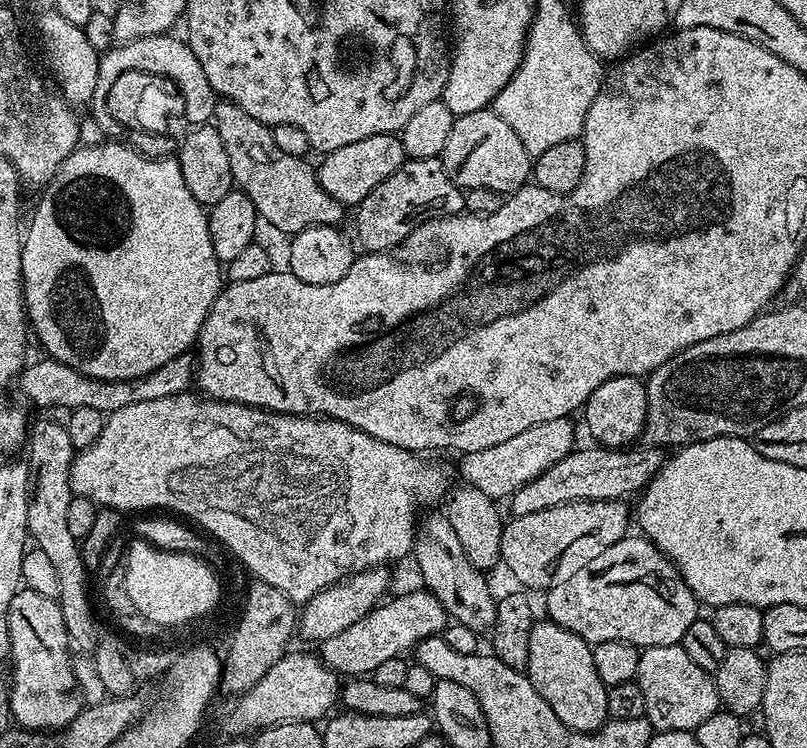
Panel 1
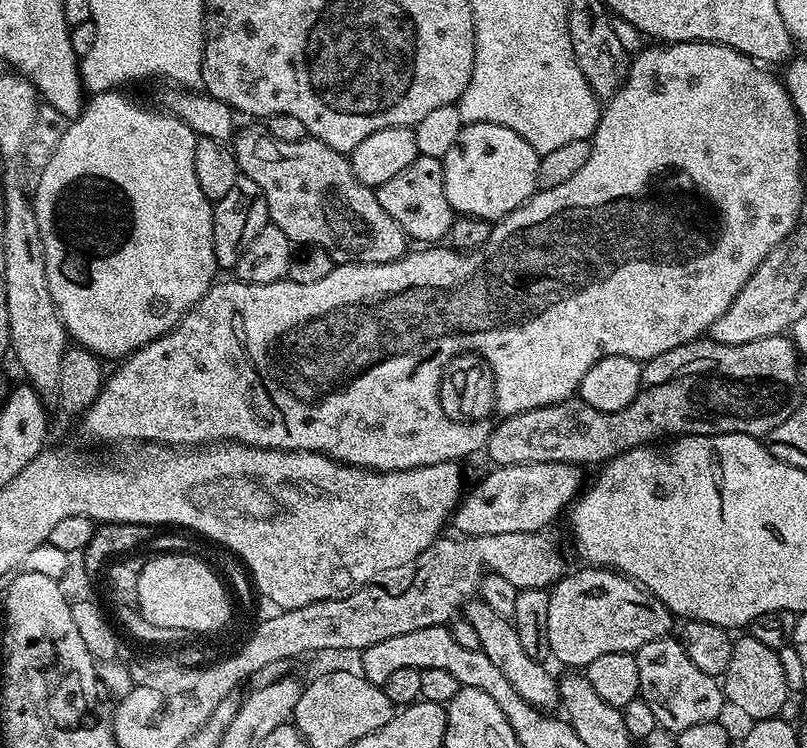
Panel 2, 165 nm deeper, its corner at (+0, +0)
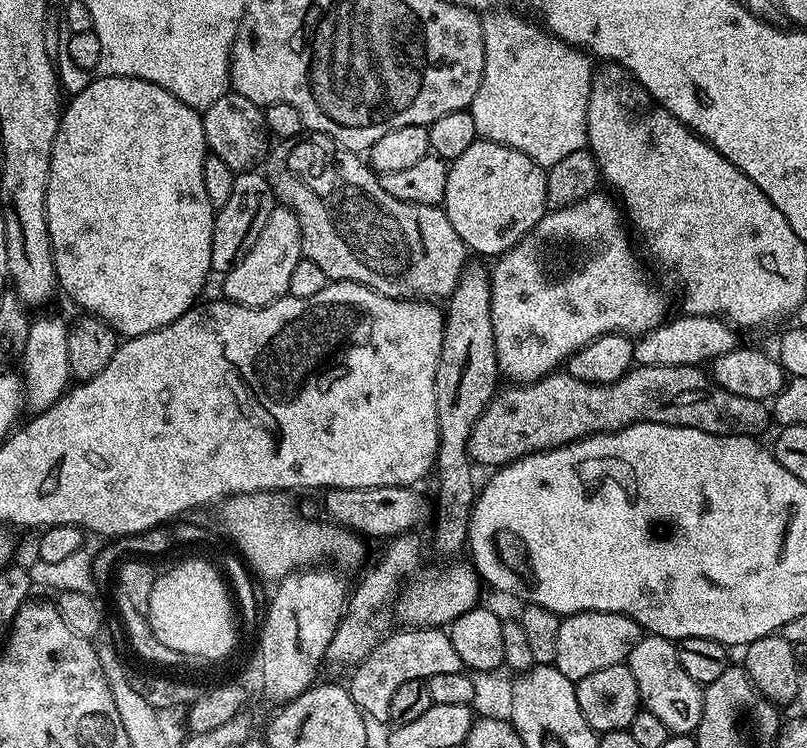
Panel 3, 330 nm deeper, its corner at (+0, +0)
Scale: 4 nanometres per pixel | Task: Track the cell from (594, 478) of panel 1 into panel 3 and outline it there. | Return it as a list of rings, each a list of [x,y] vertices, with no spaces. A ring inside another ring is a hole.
[[[378,486],[377,488],[333,488],[331,490],[325,491],[323,493],[324,496],[324,508],[328,511],[327,519],[331,521],[333,524],[338,524],[342,528],[349,529],[361,537],[369,538],[368,536],[384,536],[383,538],[391,538],[393,536],[402,536],[408,533],[411,533],[413,530],[416,530],[416,527],[419,526],[420,523],[423,522],[424,519],[429,519],[430,516],[430,500],[423,496],[422,493],[416,492],[415,487],[409,486],[407,488],[403,488],[402,486]]]

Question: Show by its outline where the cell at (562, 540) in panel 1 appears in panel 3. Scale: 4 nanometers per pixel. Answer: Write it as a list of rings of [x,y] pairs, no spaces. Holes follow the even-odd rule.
[[[448,562],[445,568],[421,567],[416,575],[400,589],[396,597],[394,616],[409,628],[444,628],[462,614],[477,607],[482,581],[471,563]]]

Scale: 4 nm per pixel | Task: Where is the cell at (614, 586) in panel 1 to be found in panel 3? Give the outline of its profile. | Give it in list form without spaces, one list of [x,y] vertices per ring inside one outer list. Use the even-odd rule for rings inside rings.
[[[576,612],[563,617],[558,626],[558,650],[554,666],[566,674],[566,678],[574,682],[581,680],[586,678],[586,674],[594,674],[594,670],[606,670],[606,666],[625,663],[634,646],[638,646],[641,635],[640,624],[626,614]]]

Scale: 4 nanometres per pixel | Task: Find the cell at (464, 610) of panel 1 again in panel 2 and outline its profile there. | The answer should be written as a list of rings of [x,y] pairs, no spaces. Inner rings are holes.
[[[473,598],[464,605],[462,619],[470,622],[470,626],[474,626],[474,631],[478,634],[480,651],[486,654],[486,658],[490,658],[490,662],[494,662],[494,666],[498,666],[498,671],[505,676],[506,682],[510,682],[510,686],[514,686],[514,690],[518,690],[518,694],[522,694],[526,702],[530,702],[534,708],[541,710],[552,710],[559,705],[560,685],[557,677],[552,677],[544,669],[545,665],[541,661],[530,658],[530,654],[522,650],[516,625],[509,617],[494,614],[494,610],[490,610],[490,606],[486,606],[484,600]]]

